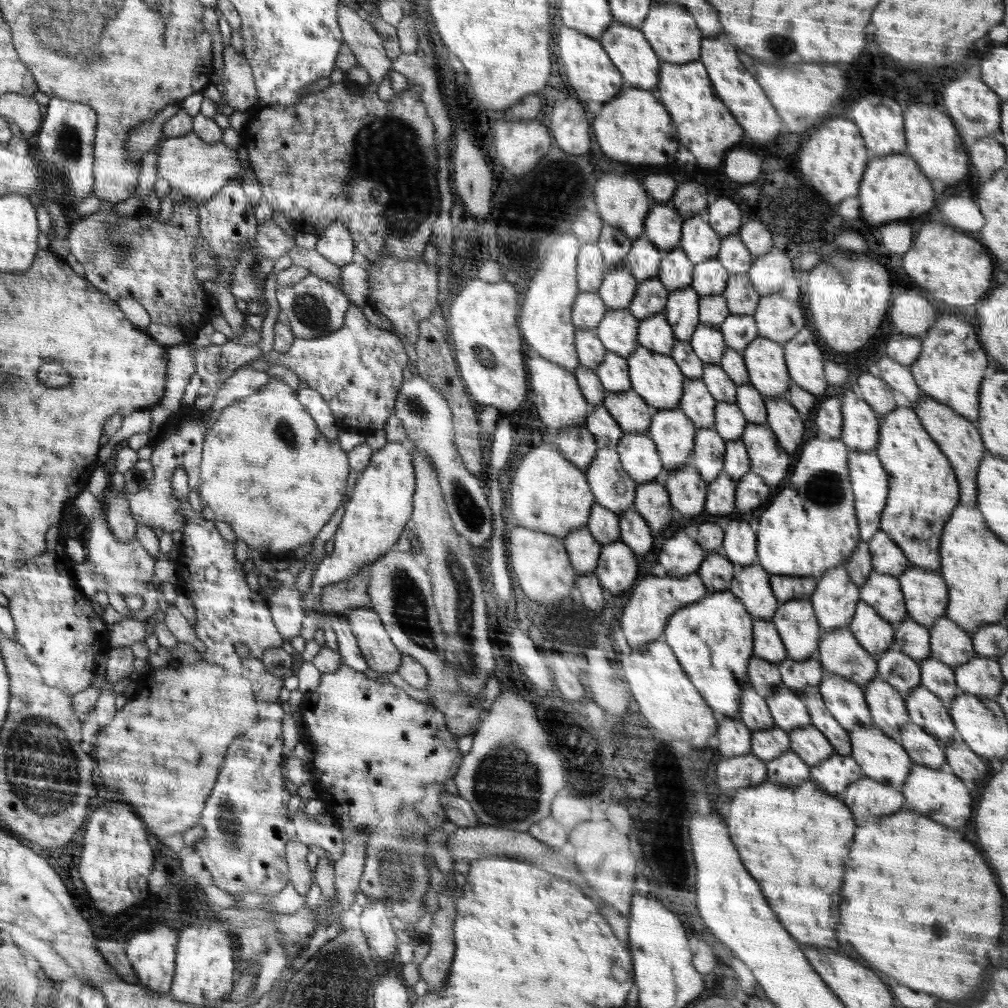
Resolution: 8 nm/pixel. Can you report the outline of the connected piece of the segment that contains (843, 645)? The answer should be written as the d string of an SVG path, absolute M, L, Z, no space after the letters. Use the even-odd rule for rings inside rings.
M848 627L836 628L822 633L817 649L816 657L824 671L840 674L844 679L855 682L864 688L872 679L877 677L877 662L871 654L866 653L864 648L856 640Z

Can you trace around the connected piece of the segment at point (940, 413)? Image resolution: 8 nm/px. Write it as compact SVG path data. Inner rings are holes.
M922 392L919 401L913 404L912 409L920 419L924 430L932 437L932 440L935 440L935 443L946 455L946 459L950 461L954 469L954 474L959 484L959 504L972 508L976 507L978 494L976 475L985 451L977 424L970 422L949 406L940 404L940 402Z

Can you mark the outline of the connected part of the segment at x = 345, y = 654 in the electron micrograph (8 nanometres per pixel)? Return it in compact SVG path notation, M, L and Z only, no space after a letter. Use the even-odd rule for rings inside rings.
M332 614L329 617L329 623L337 636L337 654L341 657L342 663L360 673L368 670L370 667L368 667L366 660L362 657L356 637L343 615Z

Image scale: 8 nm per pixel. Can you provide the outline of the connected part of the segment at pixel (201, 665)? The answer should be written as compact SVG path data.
M202 658L190 666L174 661L164 669L151 670L141 680L148 687L148 697L134 702L128 700L116 711L114 719L95 736L94 756L106 790L132 804L136 814L147 822L150 832L164 838L186 832L198 823L229 745L257 723L257 700L250 681Z

